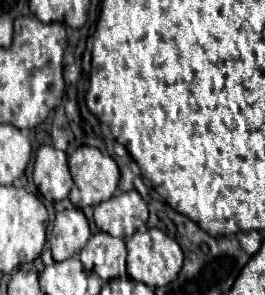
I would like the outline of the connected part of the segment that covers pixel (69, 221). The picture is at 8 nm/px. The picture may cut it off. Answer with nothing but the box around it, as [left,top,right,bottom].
[50,208,90,262]

